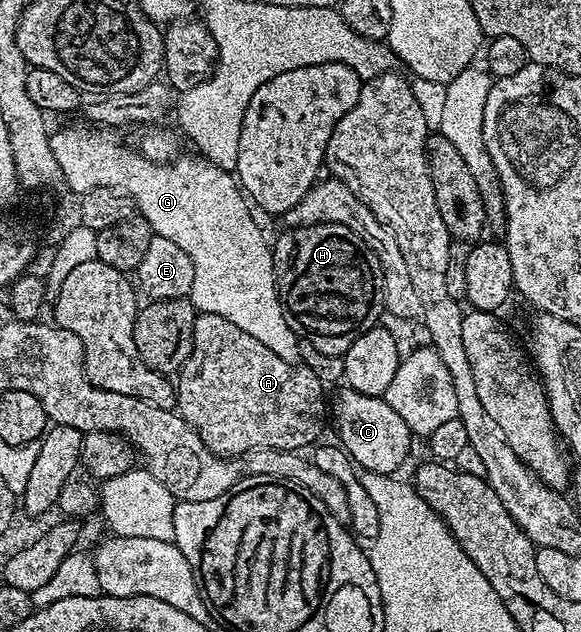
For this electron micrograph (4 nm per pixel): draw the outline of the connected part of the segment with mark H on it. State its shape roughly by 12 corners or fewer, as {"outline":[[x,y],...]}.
{"outline":[[334,221],[271,246],[290,327],[343,357],[385,312],[384,269]]}

